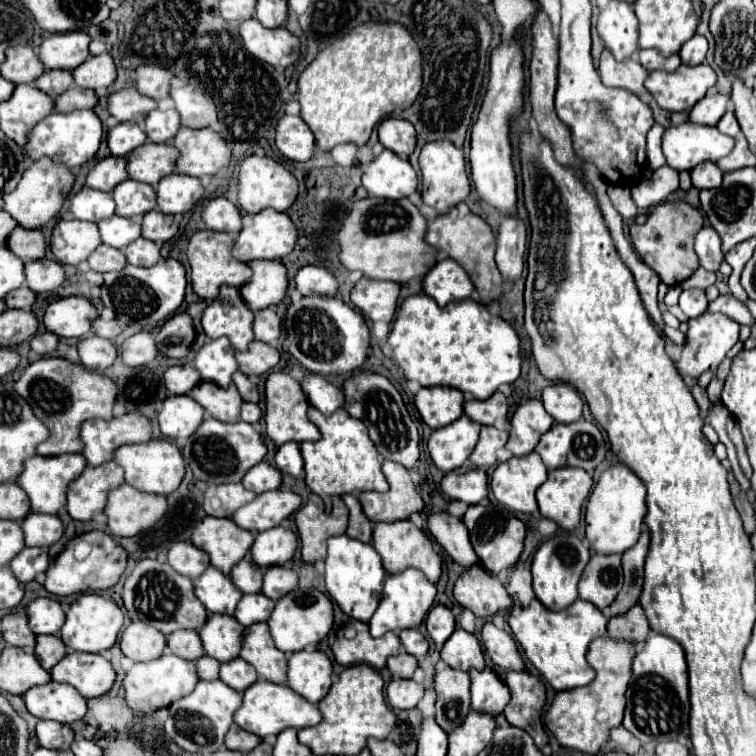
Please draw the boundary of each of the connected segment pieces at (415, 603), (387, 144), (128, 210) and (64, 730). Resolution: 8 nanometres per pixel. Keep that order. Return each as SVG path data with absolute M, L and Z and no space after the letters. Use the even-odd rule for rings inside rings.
M408 568L400 574L388 576L378 610L374 612L374 616L370 620L370 634L374 638L378 638L390 630L400 632L406 628L418 628L422 624L426 612L430 610L432 602L434 602L434 596L436 596L436 586L430 584L426 580L426 576L422 576L422 572L418 572L416 568Z
M386 118L378 126L380 144L402 158L408 158L416 146L416 132L408 120Z
M124 180L114 188L112 198L116 202L116 214L118 216L142 216L156 208L156 192L150 184Z
M40 720L36 726L36 734L38 734L40 746L56 748L56 750L68 750L74 740L74 730L54 720Z

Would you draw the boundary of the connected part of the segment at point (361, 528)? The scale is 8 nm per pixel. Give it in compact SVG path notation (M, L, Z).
M344 494L342 500L346 502L350 510L350 524L348 524L348 536L356 538L360 542L370 542L372 540L372 522L366 518L360 500L354 494Z

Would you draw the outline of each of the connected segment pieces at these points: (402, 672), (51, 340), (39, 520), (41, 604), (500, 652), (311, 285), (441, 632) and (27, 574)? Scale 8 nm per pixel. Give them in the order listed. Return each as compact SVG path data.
M404 652L398 656L390 656L390 660L388 660L388 670L400 678L412 678L416 668L418 668L418 660Z
M44 332L44 334L36 334L30 340L30 346L34 352L38 352L40 356L50 356L56 352L58 346L58 336L54 336L52 332Z
M30 512L22 520L22 530L26 534L26 546L52 546L64 534L64 526L58 516L36 512Z
M36 598L26 612L34 634L58 634L64 624L64 610L52 598Z
M486 622L482 628L482 644L498 668L526 670L514 638L506 630L500 630L492 622Z
M304 266L296 274L296 288L302 296L336 296L338 282L326 268Z
M434 606L426 618L426 628L430 638L436 642L438 648L442 648L442 644L452 636L452 632L456 630L454 624L454 616L450 612L450 608L446 606Z
M24 548L12 562L10 562L10 568L14 572L14 576L26 584L26 582L32 582L36 578L36 574L40 572L46 572L50 564L50 558L48 558L48 548Z

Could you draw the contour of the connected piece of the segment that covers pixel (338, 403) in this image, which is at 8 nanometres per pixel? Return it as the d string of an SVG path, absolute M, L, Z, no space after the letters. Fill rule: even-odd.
M310 376L302 380L302 388L310 400L310 404L314 408L318 408L322 414L332 414L338 408L342 408L342 390L336 388L334 384L330 384L326 378L322 376Z

